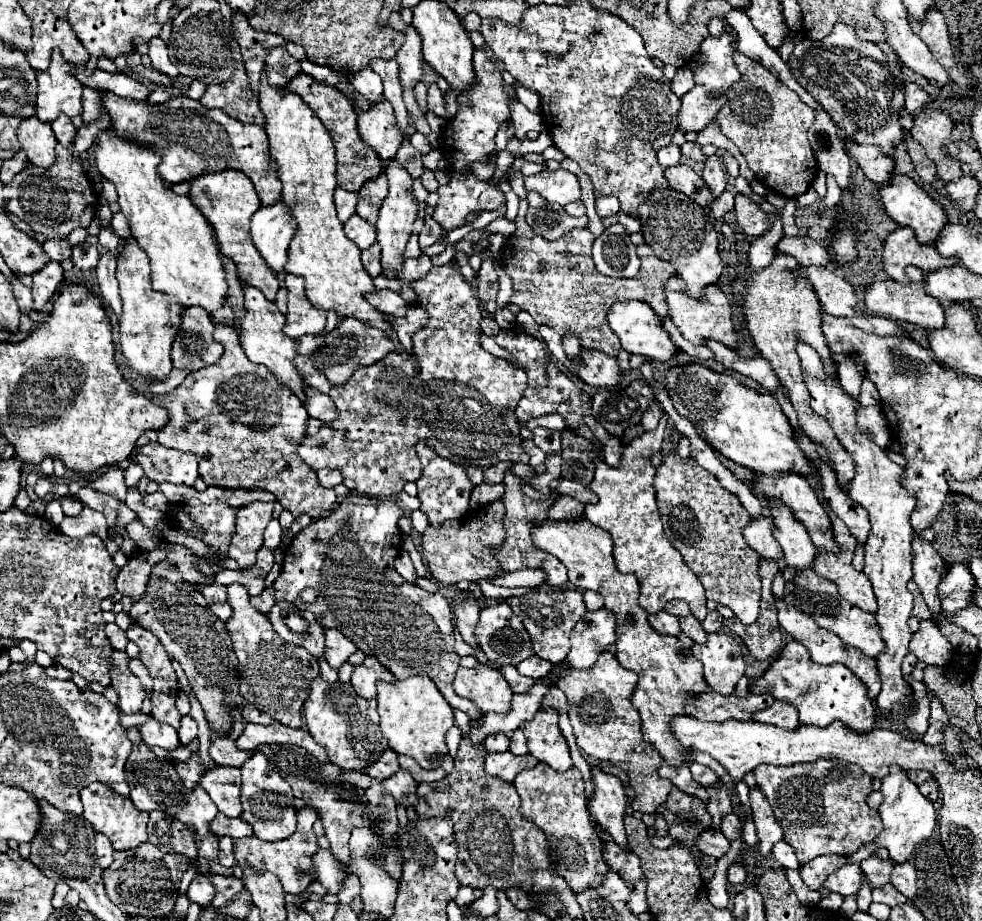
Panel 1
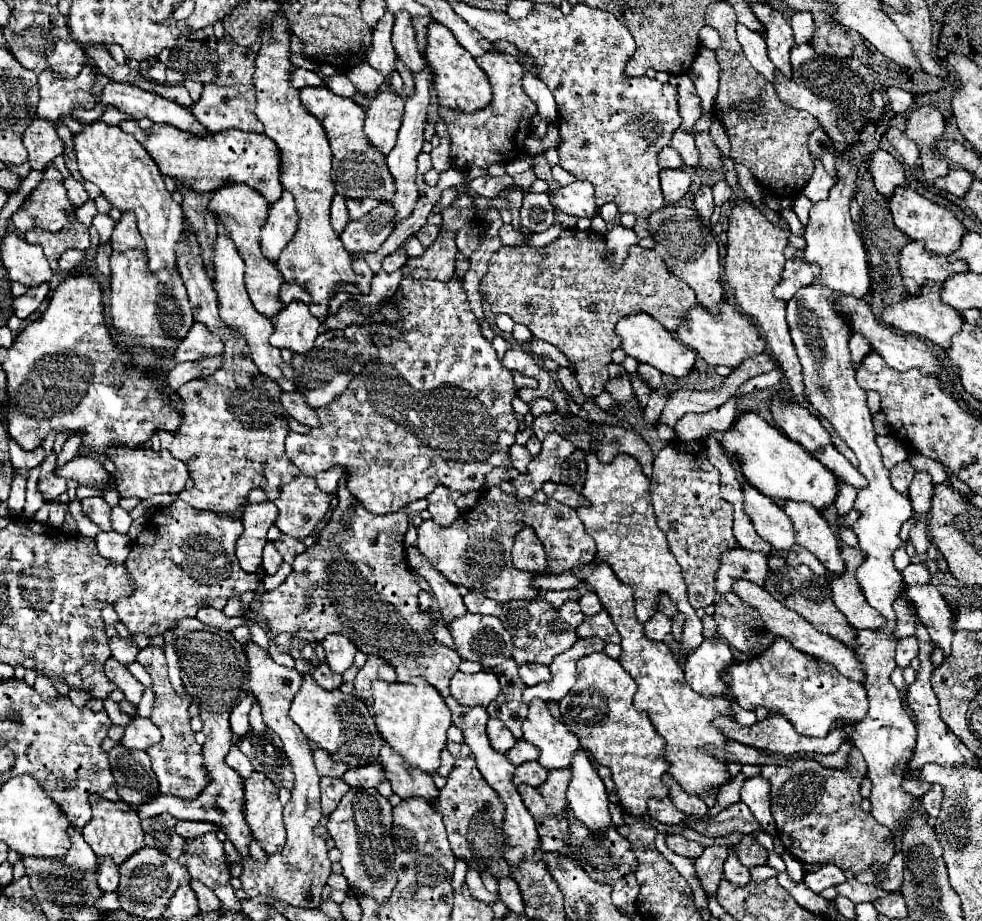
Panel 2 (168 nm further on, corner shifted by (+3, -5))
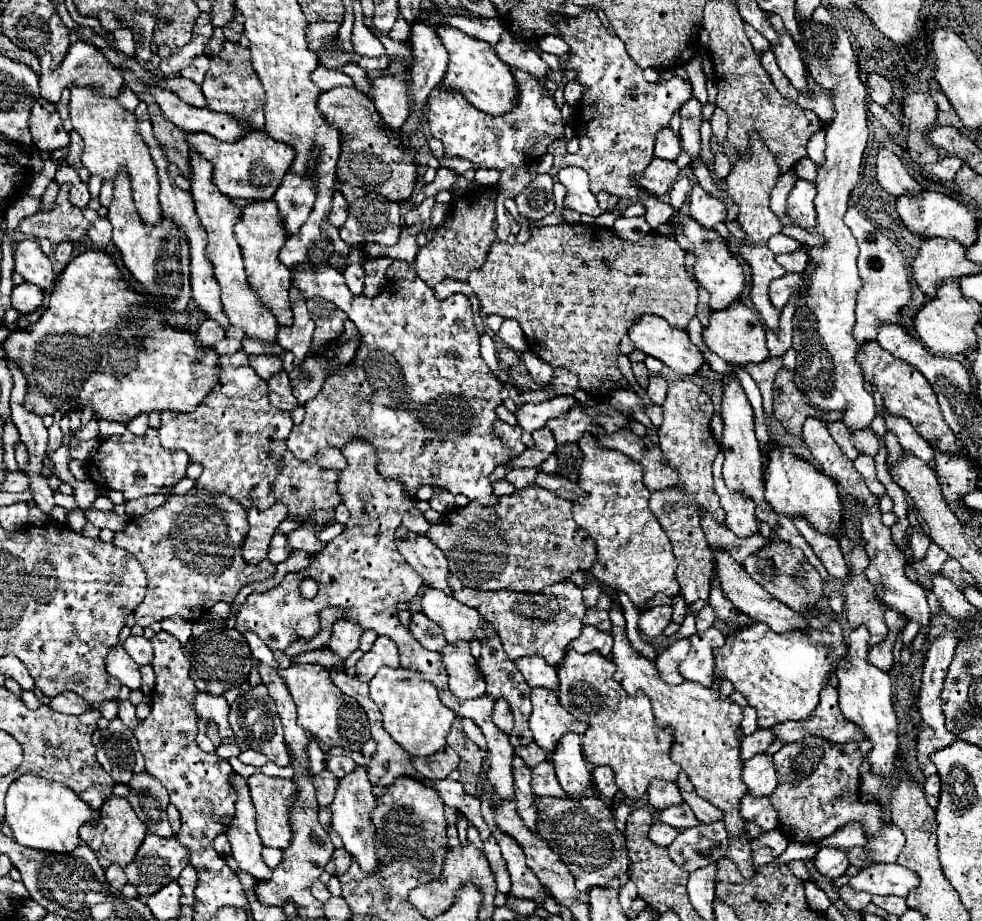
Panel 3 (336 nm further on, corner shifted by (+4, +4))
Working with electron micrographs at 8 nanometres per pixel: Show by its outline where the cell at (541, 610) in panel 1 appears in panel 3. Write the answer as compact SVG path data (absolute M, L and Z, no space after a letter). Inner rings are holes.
M572 581L554 583L540 593L516 593L516 591L480 591L480 589L460 589L454 591L454 597L468 607L478 609L490 623L494 623L498 637L506 649L508 659L520 659L524 655L540 655L550 665L560 663L564 651L572 639L582 631L584 603L582 591Z

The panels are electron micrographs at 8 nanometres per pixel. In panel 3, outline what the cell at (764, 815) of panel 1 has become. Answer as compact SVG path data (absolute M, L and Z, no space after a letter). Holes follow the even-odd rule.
M760 753L750 761L746 761L742 769L742 781L746 783L748 793L752 797L768 797L778 785L772 757Z

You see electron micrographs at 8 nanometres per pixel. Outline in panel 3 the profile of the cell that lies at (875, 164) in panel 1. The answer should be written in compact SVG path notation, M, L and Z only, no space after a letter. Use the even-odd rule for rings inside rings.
M886 147L878 151L876 161L876 179L884 191L888 191L894 197L906 195L906 193L918 193L922 187L912 179L912 175L906 171L902 161Z

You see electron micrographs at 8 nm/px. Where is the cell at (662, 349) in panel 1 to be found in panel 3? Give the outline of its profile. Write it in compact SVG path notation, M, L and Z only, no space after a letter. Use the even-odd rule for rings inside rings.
M642 315L640 319L636 319L628 329L628 337L636 345L636 349L644 351L646 355L652 355L652 357L660 359L664 365L668 365L670 369L674 369L680 375L694 375L700 369L700 365L704 363L702 351L688 339L688 333L682 331L682 329L670 327L658 315Z

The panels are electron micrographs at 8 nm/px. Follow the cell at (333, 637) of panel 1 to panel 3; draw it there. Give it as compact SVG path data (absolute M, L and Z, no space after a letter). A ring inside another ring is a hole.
M336 621L332 627L332 637L328 643L328 649L336 653L340 659L346 659L352 651L358 649L358 639L362 635L362 627L350 623L350 621Z

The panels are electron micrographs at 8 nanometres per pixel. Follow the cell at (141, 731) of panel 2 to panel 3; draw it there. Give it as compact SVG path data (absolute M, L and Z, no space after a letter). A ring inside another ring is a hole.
M120 701L118 703L118 717L122 719L122 723L134 731L138 725L140 725L140 719L136 717L136 711L134 711L134 705L130 701Z

